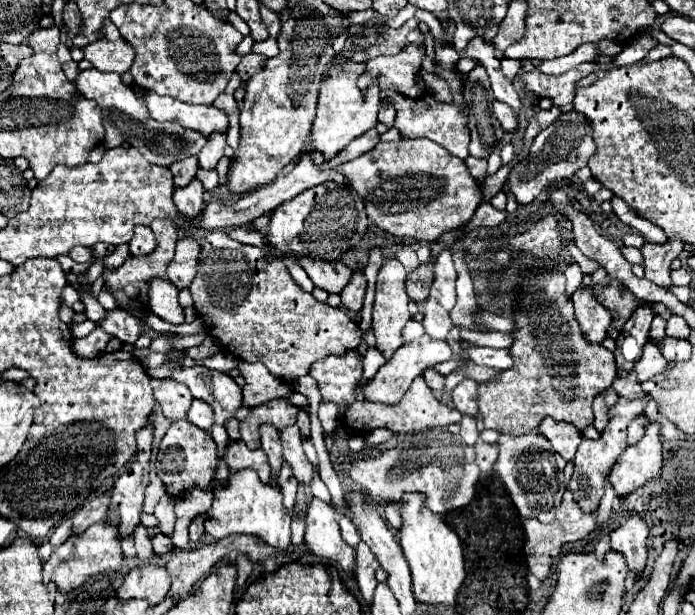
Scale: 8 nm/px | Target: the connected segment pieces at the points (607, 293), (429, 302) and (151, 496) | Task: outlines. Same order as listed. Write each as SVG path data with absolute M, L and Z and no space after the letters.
M608 277L608 281L610 281L610 287L596 285L596 297L598 297L598 301L602 301L602 305L606 305L610 311L616 311L620 317L620 321L616 321L608 327L608 337L616 339L622 325L632 315L632 311L640 305L640 301L618 281L612 281L610 277Z
M430 297L426 299L422 311L424 311L422 325L424 325L426 333L428 333L430 337L434 337L434 339L442 339L442 341L444 341L444 339L448 337L450 329L454 327L448 311L446 311L444 307L440 307L440 305L438 305L434 299L430 299Z
M153 468L150 470L150 473L154 477L152 477L148 487L145 489L143 511L148 514L153 514L158 501L166 494L166 487L161 479L156 476L156 471Z

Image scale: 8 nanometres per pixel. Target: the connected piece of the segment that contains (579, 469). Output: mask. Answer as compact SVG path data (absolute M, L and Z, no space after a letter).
M648 393L638 399L618 397L618 401L608 411L610 421L608 421L608 427L600 433L600 437L598 439L582 439L578 453L574 457L574 475L568 483L568 487L574 491L574 497L582 509L596 509L598 507L600 497L604 493L604 477L610 471L610 467L616 463L616 457L626 449L626 427L630 421L634 421L644 411L648 401L650 401Z

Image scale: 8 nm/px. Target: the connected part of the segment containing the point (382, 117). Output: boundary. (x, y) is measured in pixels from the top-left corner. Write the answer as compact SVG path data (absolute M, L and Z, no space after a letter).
M380 102L378 121L386 124L389 128L393 127L396 111L390 103Z

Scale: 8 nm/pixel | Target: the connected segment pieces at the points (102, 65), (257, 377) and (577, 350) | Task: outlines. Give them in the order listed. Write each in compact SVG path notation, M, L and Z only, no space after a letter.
M110 19L104 21L100 37L92 41L92 45L84 47L84 55L98 71L114 71L118 75L126 73L134 61L134 51L120 37L116 25Z
M240 363L240 373L246 381L242 387L246 407L256 407L272 399L288 397L292 393L292 387L284 385L278 377L272 377L270 381L268 369L260 363Z
M556 267L550 269L528 269L520 273L520 287L516 289L516 309L512 319L516 321L516 331L512 333L512 345L508 347L514 365L510 369L502 369L498 377L478 383L478 407L488 429L496 429L498 433L508 435L522 435L528 431L538 431L540 419L546 415L554 417L556 421L570 421L580 431L592 423L592 397L600 391L610 389L616 371L614 353L608 351L602 343L590 343L574 313L574 305L570 295L566 293L566 279L564 273Z

